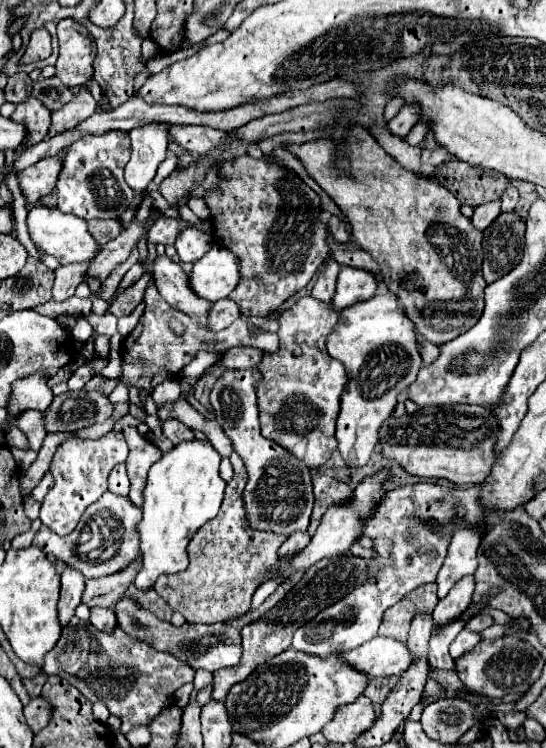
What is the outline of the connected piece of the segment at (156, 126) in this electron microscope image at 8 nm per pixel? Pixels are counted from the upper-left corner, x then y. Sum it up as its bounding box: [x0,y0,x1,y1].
[118,123,170,227]

